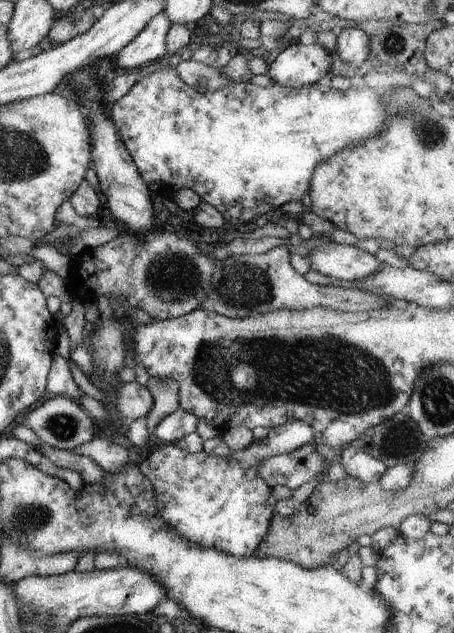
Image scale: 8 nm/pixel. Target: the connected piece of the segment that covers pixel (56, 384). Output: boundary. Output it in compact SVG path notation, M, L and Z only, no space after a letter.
M55 354L50 366L46 389L49 396L72 396L77 402L81 396L86 394L79 389L79 386L73 381L71 370L69 369L69 360Z

